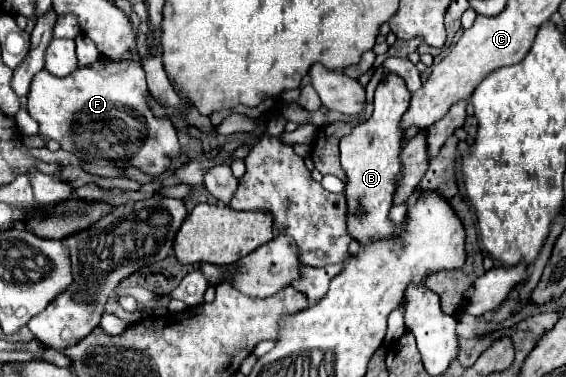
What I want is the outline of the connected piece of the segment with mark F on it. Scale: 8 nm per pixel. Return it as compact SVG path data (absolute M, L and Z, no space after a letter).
M103 61L79 67L67 77L55 77L47 69L35 75L29 95L27 111L39 123L39 135L55 139L63 151L73 153L83 163L95 165L135 165L147 175L161 175L175 161L179 161L177 131L171 121L153 117L147 107L147 83L143 69L135 61Z

